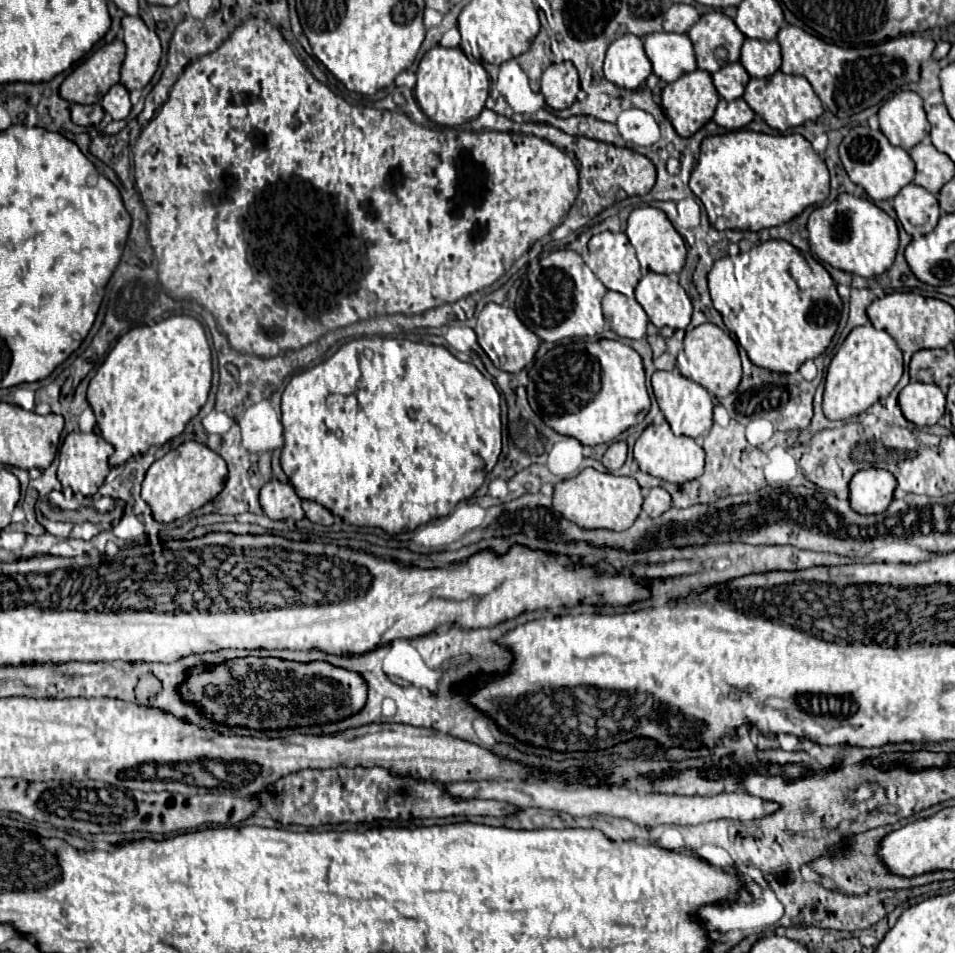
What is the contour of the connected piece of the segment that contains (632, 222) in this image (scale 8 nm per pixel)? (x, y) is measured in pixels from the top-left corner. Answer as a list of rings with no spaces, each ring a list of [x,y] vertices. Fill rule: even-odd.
[[[639,207],[633,209],[629,219],[627,219],[627,229],[625,229],[631,245],[637,251],[639,263],[641,267],[647,267],[649,271],[655,273],[679,273],[685,265],[685,255],[687,255],[687,247],[685,247],[685,239],[675,231],[675,227],[671,225],[669,217],[665,215],[665,211],[657,209],[657,207]]]

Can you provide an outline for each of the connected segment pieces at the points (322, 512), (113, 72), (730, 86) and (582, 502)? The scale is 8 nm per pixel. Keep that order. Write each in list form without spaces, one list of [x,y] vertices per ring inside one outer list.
[[[305,499],[303,501],[303,511],[305,511],[307,519],[313,521],[313,523],[319,523],[319,525],[331,525],[333,523],[333,515],[325,507],[315,503],[315,501]]]
[[[113,41],[99,47],[91,57],[77,65],[61,83],[59,95],[69,103],[91,105],[119,83],[119,69],[125,59],[123,41]]]
[[[725,63],[717,73],[713,73],[713,83],[719,95],[727,101],[739,99],[749,83],[749,73],[741,67],[741,63]]]
[[[591,467],[583,469],[573,479],[565,479],[557,483],[555,493],[553,493],[553,509],[583,529],[603,527],[603,529],[613,529],[613,531],[625,531],[633,525],[633,521],[641,513],[641,505],[643,505],[641,487],[633,477],[601,473]]]

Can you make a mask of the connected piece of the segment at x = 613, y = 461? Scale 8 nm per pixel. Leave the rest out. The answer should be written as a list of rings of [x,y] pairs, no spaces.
[[[615,441],[613,445],[609,445],[609,449],[605,451],[601,463],[609,469],[609,471],[617,471],[627,459],[627,441]]]

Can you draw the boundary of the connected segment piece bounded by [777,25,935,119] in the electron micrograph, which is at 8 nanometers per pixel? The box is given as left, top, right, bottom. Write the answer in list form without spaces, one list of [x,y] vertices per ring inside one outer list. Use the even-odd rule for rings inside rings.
[[[793,25],[783,27],[777,35],[777,41],[781,45],[783,55],[781,71],[805,77],[823,101],[823,107],[839,119],[851,117],[867,107],[879,105],[891,93],[897,93],[909,83],[919,81],[921,63],[929,61],[935,49],[933,39],[923,39],[919,34],[902,35],[861,49],[845,49],[825,43],[819,37],[809,35]]]

